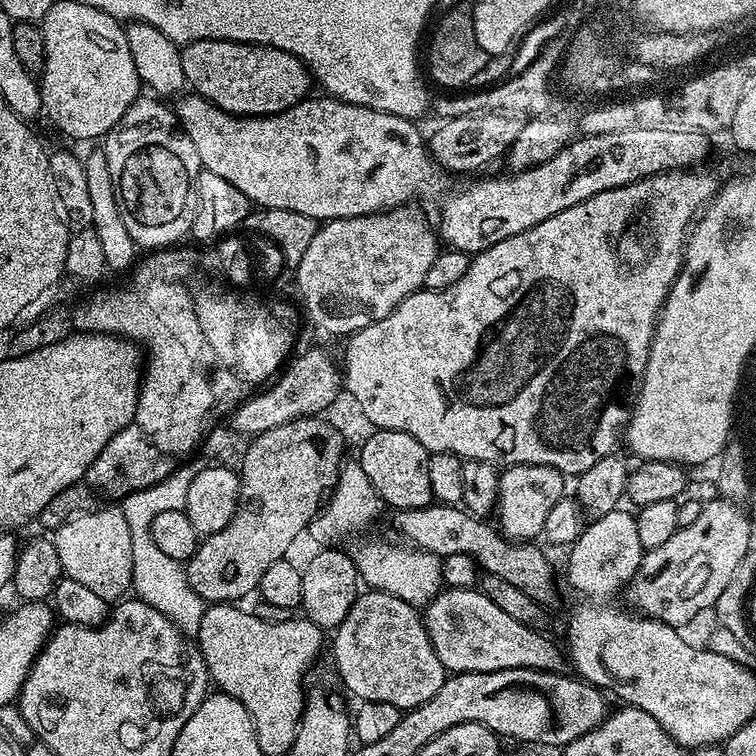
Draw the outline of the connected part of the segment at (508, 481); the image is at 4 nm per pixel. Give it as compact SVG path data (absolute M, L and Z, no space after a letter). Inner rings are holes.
M509 464L500 472L500 485L498 486L498 498L494 509L495 519L500 519L498 523L499 531L503 532L509 540L517 542L532 542L543 533L546 526L546 518L550 510L559 500L565 499L564 483L566 477L563 472L554 470L550 466L541 464Z

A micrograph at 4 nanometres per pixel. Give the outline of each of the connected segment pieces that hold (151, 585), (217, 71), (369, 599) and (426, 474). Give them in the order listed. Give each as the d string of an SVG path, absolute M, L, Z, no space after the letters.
M176 466L168 477L148 489L130 493L119 501L118 507L123 512L130 526L132 539L132 586L131 591L142 602L154 606L181 634L195 637L198 626L202 626L202 614L206 602L198 594L194 594L194 586L190 586L185 565L181 561L170 558L170 554L162 554L158 546L154 546L152 523L158 514L166 514L166 510L183 510L186 506L186 490L190 490L190 482L194 482L197 469L190 466Z
M199 40L193 44L183 45L180 57L187 87L195 95L206 98L214 106L233 112L236 116L273 116L275 112L284 112L295 106L298 101L305 99L309 95L308 87L313 87L314 84L307 66L297 56L265 44Z
M361 591L350 614L346 614L343 622L335 628L333 636L336 637L332 640L332 656L336 659L340 680L356 695L357 701L390 702L390 706L407 710L422 706L422 702L430 702L430 698L434 698L434 694L438 694L444 685L446 669L442 662L438 662L438 654L434 654L423 615L417 605L402 602L402 598L394 598L394 594Z
M382 428L373 431L373 436L364 440L360 448L358 462L362 470L366 470L366 478L370 478L370 486L380 495L381 501L392 510L402 508L425 508L433 503L430 490L430 470L428 469L428 453L414 438L405 432Z

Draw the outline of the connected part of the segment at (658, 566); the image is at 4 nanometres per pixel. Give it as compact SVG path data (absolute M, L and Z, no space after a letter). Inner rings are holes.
M712 498L701 507L698 519L690 526L677 528L662 546L647 549L626 589L627 603L639 615L660 620L677 630L699 612L708 612L733 577L736 564L754 543L752 524L740 508L739 503L731 500Z

